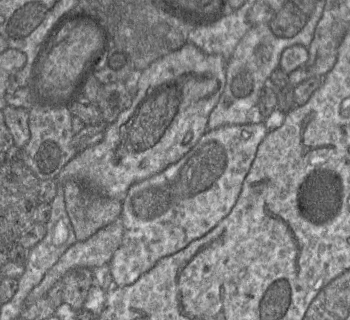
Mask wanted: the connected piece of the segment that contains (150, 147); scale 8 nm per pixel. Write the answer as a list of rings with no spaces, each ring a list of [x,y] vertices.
[[[185,43],[181,48],[159,58],[142,71],[138,80],[137,92],[132,99],[130,107],[123,110],[114,122],[107,125],[104,137],[99,143],[92,145],[81,152],[78,152],[69,161],[58,173],[57,177],[55,178],[56,181],[63,184],[68,180],[75,180],[93,192],[122,202],[125,199],[128,189],[131,185],[160,173],[171,164],[179,161],[197,144],[200,138],[208,131],[207,123],[209,115],[213,108],[216,106],[224,90],[225,84],[226,60],[219,54],[208,54],[203,52],[193,43]]]

